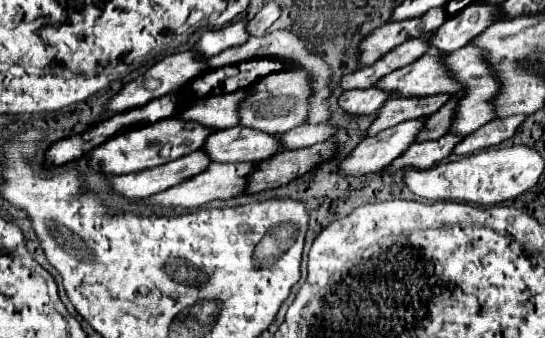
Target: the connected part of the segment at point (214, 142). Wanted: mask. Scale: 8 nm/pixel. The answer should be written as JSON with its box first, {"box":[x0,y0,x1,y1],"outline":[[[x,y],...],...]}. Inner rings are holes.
{"box":[203,127,279,163],"outline":[[[231,127],[231,129],[221,129],[211,133],[207,137],[207,145],[203,145],[207,153],[211,153],[213,163],[243,163],[243,161],[263,161],[279,151],[279,141],[273,135],[267,135],[263,131],[247,129],[247,127]]]}

